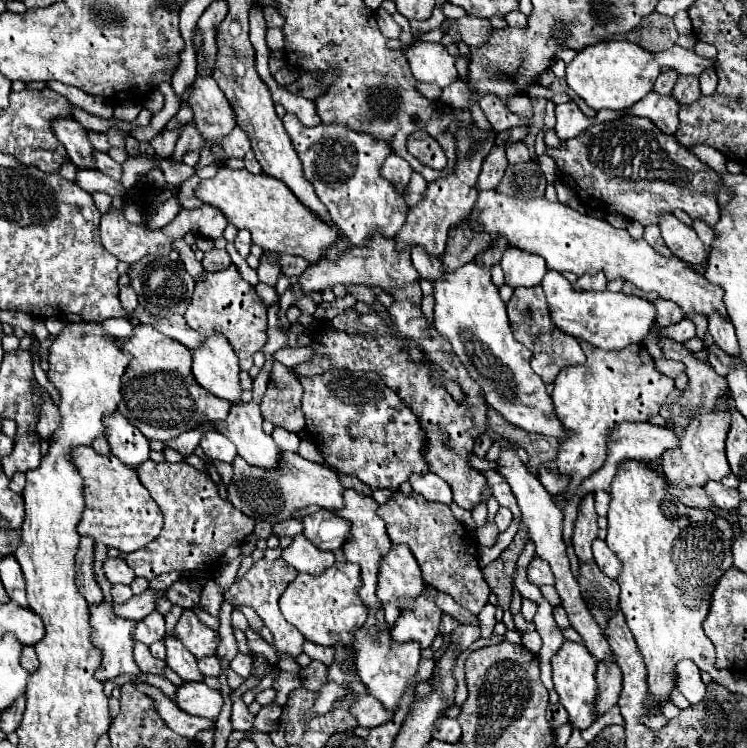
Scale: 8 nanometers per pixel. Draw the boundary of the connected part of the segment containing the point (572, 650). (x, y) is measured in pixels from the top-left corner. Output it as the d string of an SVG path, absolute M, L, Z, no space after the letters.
M566 641L560 651L551 659L552 680L556 693L560 695L560 703L566 707L570 715L570 725L578 729L588 729L596 719L594 719L594 701L598 697L598 683L596 683L596 665L594 657L582 643L572 643Z

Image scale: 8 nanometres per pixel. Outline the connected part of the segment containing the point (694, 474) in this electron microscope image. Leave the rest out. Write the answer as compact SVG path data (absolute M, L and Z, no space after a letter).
M652 325L652 333L658 335L658 345L660 345L664 357L682 361L686 365L686 373L690 379L688 389L672 405L672 427L678 433L682 445L680 445L680 449L672 449L662 455L664 475L670 483L684 483L688 487L694 487L694 485L702 487L702 485L706 485L706 481L722 481L722 477L726 477L730 473L730 465L728 465L726 451L724 451L726 433L730 429L730 415L726 411L714 413L710 409L714 407L716 397L728 393L726 379L720 377L708 363L694 359L692 353L682 347L682 343L670 341L670 337L662 335L660 329L662 329L660 325Z

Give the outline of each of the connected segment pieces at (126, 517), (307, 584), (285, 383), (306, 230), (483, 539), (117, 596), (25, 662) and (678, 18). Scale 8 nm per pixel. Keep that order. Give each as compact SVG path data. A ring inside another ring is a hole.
M80 447L74 451L74 465L84 477L86 509L78 525L80 535L90 535L98 543L116 547L122 553L132 553L146 547L160 535L162 513L154 499L146 493L146 487L138 481L134 469L126 467L118 457L98 455L92 447Z
M334 563L322 575L300 573L280 597L282 615L294 625L308 641L318 645L334 645L336 641L348 643L354 633L366 623L368 609L358 601L356 589L360 585L360 569L354 563Z
M274 361L272 377L274 385L268 385L260 409L264 417L272 421L276 427L300 433L304 429L304 413L300 409L302 385L290 373L290 369L278 361Z
M222 165L212 179L200 181L194 195L202 203L220 209L236 229L248 229L252 233L252 243L260 245L264 251L300 255L310 263L316 263L322 257L322 251L338 237L338 233L314 217L280 179L268 177L266 173L252 175L248 169L230 169Z
M486 523L484 527L476 529L476 539L478 543L484 547L484 545L496 545L496 539L498 539L498 527L494 523Z
M114 585L114 587L112 587L112 597L114 597L116 603L126 603L132 595L134 595L134 593L132 593L130 585Z
M24 647L20 659L22 659L22 667L28 669L30 673L34 673L34 669L38 669L38 657L34 653L34 647Z
M680 11L674 15L674 25L678 29L678 33L692 33L692 23L690 23L690 17L686 11Z

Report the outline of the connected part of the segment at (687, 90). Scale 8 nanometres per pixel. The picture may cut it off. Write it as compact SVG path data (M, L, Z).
M680 75L676 85L674 85L674 91L672 95L678 99L680 105L686 105L686 103L694 103L702 93L700 93L700 83L698 83L698 77L696 75Z

